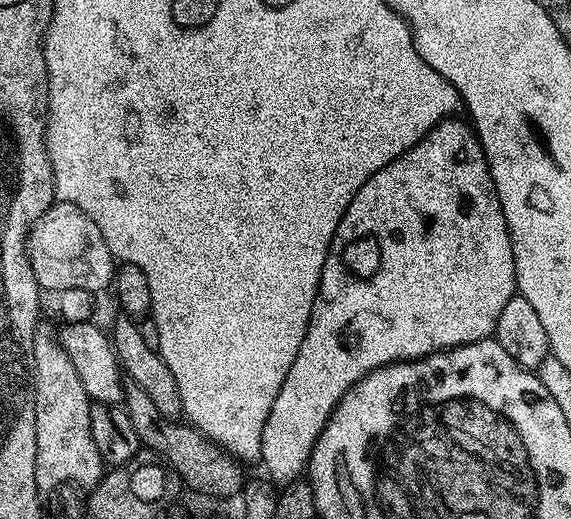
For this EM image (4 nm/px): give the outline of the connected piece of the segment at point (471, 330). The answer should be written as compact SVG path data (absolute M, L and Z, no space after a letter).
M448 117L439 122L417 145L413 145L405 153L401 153L385 169L373 173L361 189L353 197L349 209L341 217L337 225L337 233L329 245L329 253L325 257L325 265L319 278L319 292L315 294L315 304L311 310L311 320L307 326L305 337L301 341L301 349L285 373L285 381L277 393L277 401L273 401L273 409L269 409L269 417L265 421L265 429L261 433L261 453L259 459L265 470L266 478L276 485L294 483L304 474L310 464L311 454L315 448L317 437L325 429L333 409L341 401L341 397L354 383L361 381L371 371L390 363L405 363L408 359L424 359L438 351L448 351L450 347L460 347L476 343L494 336L497 317L501 317L501 309L516 294L515 266L513 265L513 245L507 232L505 213L499 204L499 198L493 185L493 177L489 173L487 158L483 146L475 136L475 128L470 122L459 117Z

